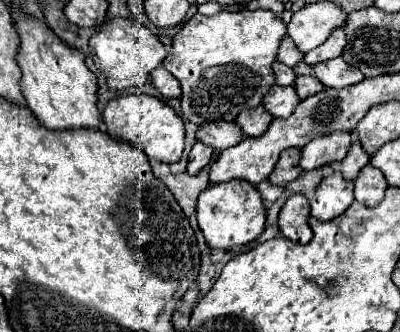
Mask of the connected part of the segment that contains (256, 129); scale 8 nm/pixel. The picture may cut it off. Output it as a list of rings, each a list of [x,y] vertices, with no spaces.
[[[258,105],[256,109],[244,109],[244,113],[240,113],[240,117],[236,117],[236,123],[240,125],[240,129],[244,131],[246,137],[258,137],[268,129],[272,119],[274,117],[262,105]]]

